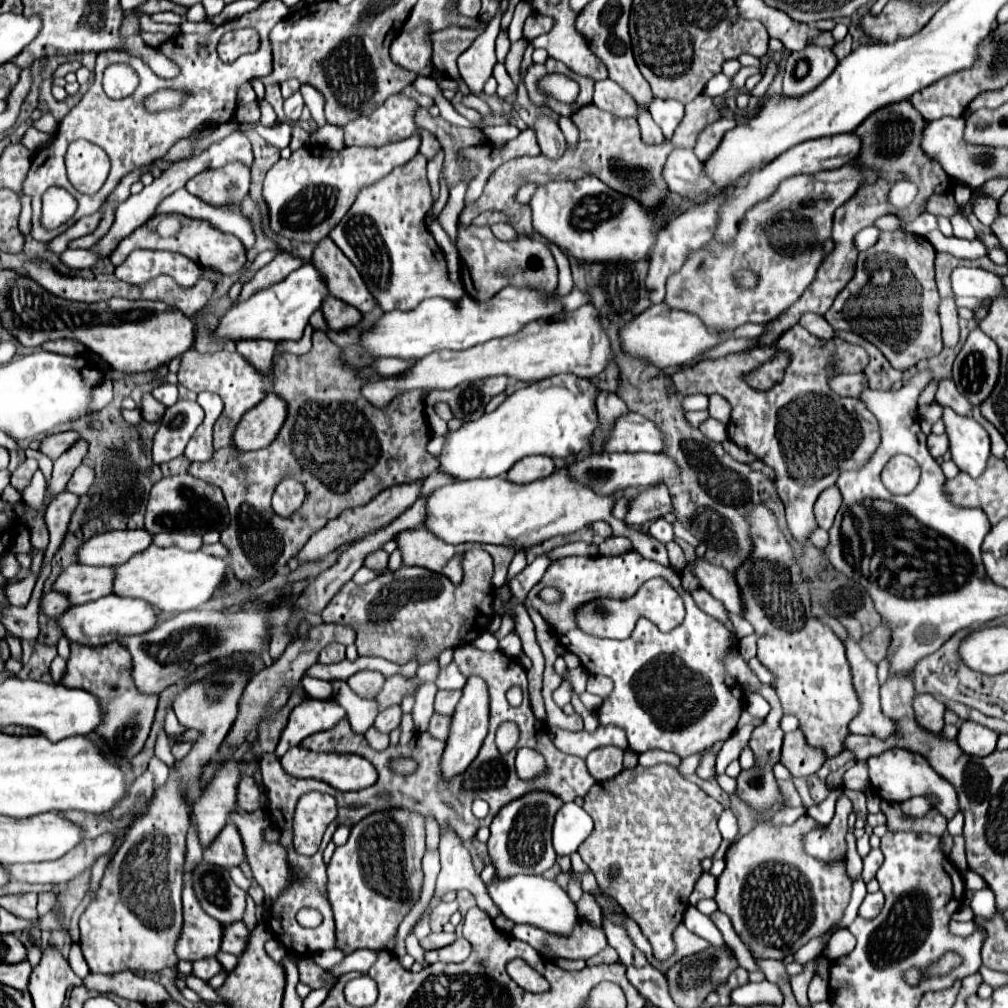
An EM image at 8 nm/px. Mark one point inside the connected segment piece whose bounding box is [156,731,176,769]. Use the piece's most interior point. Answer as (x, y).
(163, 753)

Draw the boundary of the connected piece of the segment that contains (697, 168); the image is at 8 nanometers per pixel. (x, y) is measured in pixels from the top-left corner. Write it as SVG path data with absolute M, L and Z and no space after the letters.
M674 149L662 169L662 179L668 191L676 195L696 195L712 187L712 181L702 173L702 161L696 159L692 149Z

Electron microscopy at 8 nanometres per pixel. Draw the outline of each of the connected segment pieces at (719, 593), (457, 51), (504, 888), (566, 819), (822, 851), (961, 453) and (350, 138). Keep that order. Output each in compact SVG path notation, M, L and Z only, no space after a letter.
M698 559L692 567L696 571L696 577L702 583L702 589L710 591L718 601L722 601L730 613L744 617L742 593L740 593L740 587L730 571L726 571L724 567L710 565L704 559Z
M448 27L448 29L436 31L434 35L430 35L432 67L436 67L442 75L454 79L458 83L458 91L464 95L468 93L468 85L462 81L462 77L458 73L456 59L472 45L472 41L478 35L480 35L480 31L468 31L468 29L460 29L460 27Z
M516 875L512 879L492 879L492 883L488 883L488 893L492 901L500 907L500 911L514 923L532 925L560 937L572 935L574 925L578 923L578 911L574 901L568 897L568 893L556 881L548 881L538 875Z
M564 803L554 819L552 839L558 855L570 855L590 835L592 819L576 803Z
M840 795L836 801L836 813L832 821L824 827L808 831L804 837L804 851L824 863L832 863L846 857L846 833L848 833L848 815L852 813L852 803L846 795Z
M942 407L942 421L950 439L950 453L960 471L972 477L984 473L990 457L990 437L986 429L972 417L954 413L950 407Z
M392 95L374 113L360 117L344 127L344 145L382 147L392 141L410 137L418 129L414 123L414 113L418 107L414 99Z

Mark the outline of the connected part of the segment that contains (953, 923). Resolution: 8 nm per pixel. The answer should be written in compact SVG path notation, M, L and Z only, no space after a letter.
M950 919L948 929L950 929L952 935L966 937L966 935L970 935L976 929L976 925L974 925L974 921L956 921L956 919Z

